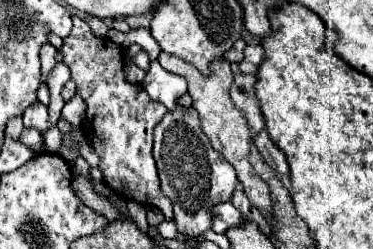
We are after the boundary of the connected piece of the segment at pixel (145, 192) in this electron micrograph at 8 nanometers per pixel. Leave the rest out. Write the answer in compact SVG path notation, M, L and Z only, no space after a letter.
M72 16L74 28L70 38L64 38L64 46L62 46L62 54L64 54L64 64L68 64L68 68L72 70L72 80L78 86L78 94L86 100L86 118L84 118L84 134L90 140L90 144L94 146L94 150L98 152L102 164L100 170L104 172L104 182L122 198L122 200L132 200L138 202L142 206L156 206L162 210L162 214L166 216L166 220L172 220L172 206L170 200L160 192L160 180L158 180L158 170L156 170L156 162L152 158L152 132L154 126L164 118L164 114L168 112L164 104L154 102L148 92L140 86L140 84L130 84L126 80L124 74L124 48L114 44L110 38L96 38L90 30L90 26L80 20L78 16Z

